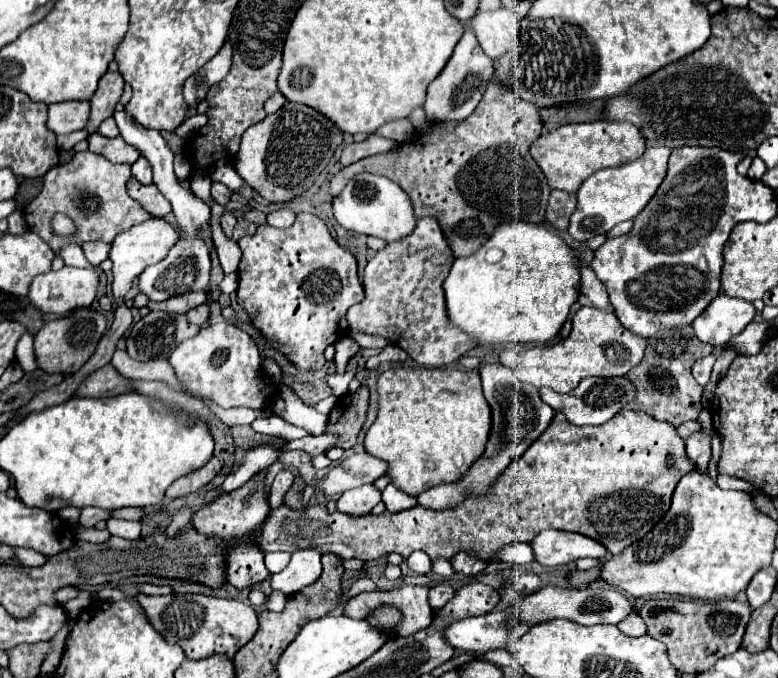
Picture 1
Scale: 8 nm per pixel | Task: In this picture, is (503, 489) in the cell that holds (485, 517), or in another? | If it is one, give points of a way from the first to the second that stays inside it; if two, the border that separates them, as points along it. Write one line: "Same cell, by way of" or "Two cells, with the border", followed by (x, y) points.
Same cell, by way of (497, 505)

